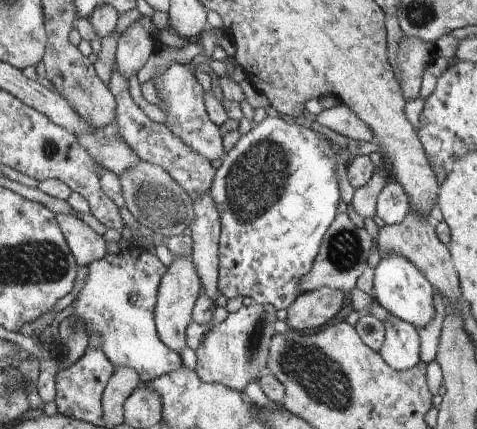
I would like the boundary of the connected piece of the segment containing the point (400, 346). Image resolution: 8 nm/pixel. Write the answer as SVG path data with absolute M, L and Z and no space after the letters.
M391 315L384 320L384 342L379 350L384 362L394 370L410 370L421 361L421 340L413 324Z

